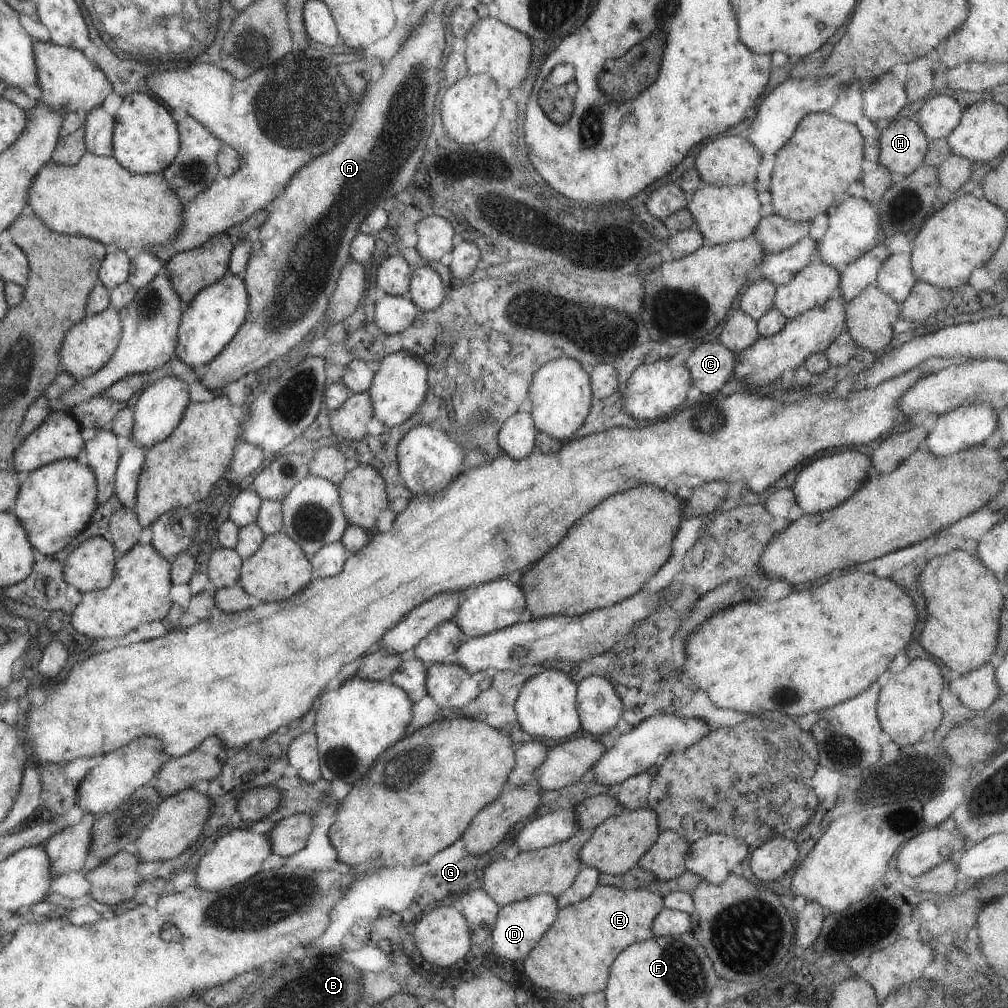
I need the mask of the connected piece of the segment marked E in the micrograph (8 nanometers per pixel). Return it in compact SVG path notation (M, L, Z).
M611 885L596 886L593 892L575 904L558 909L555 920L525 956L523 972L528 980L549 992L561 992L566 997L580 998L587 993L602 991L607 984L609 969L615 957L630 944L654 936L652 922L663 908L662 897L647 889L622 889Z

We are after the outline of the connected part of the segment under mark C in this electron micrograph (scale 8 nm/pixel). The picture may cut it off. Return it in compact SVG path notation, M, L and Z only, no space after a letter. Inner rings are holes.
M699 342L699 345L687 356L683 366L689 372L692 386L700 390L702 397L713 396L731 377L733 366L735 366L735 355L721 343Z

